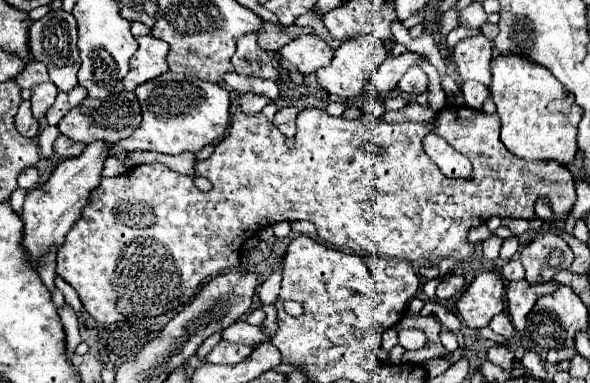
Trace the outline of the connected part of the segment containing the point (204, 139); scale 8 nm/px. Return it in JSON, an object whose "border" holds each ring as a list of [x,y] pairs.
{"border":[[[165,72],[155,80],[149,80],[135,88],[135,96],[141,104],[141,124],[127,140],[121,140],[109,148],[109,156],[129,150],[155,150],[165,154],[181,154],[185,150],[197,152],[207,144],[213,144],[225,134],[229,124],[229,92],[211,82],[203,82],[197,76],[185,76]]]}

